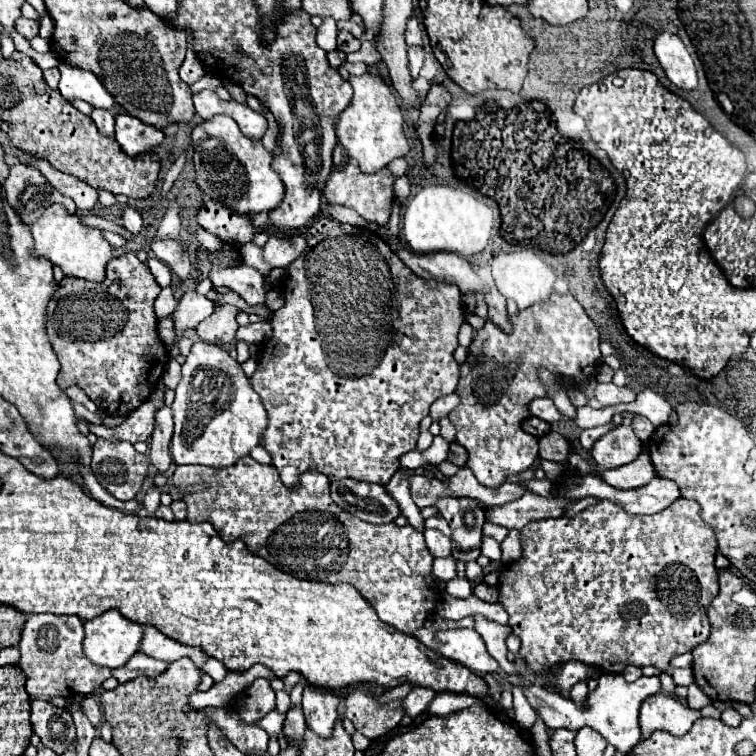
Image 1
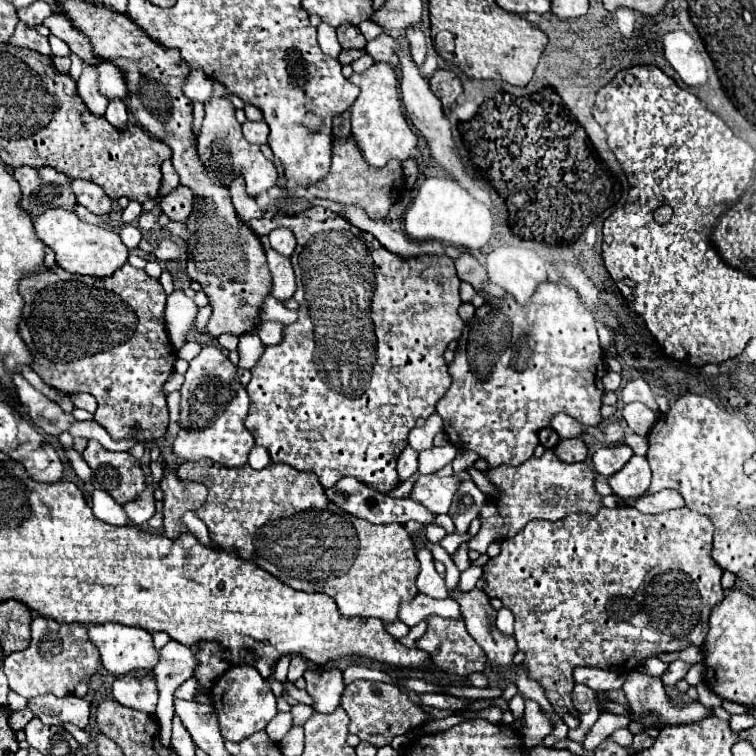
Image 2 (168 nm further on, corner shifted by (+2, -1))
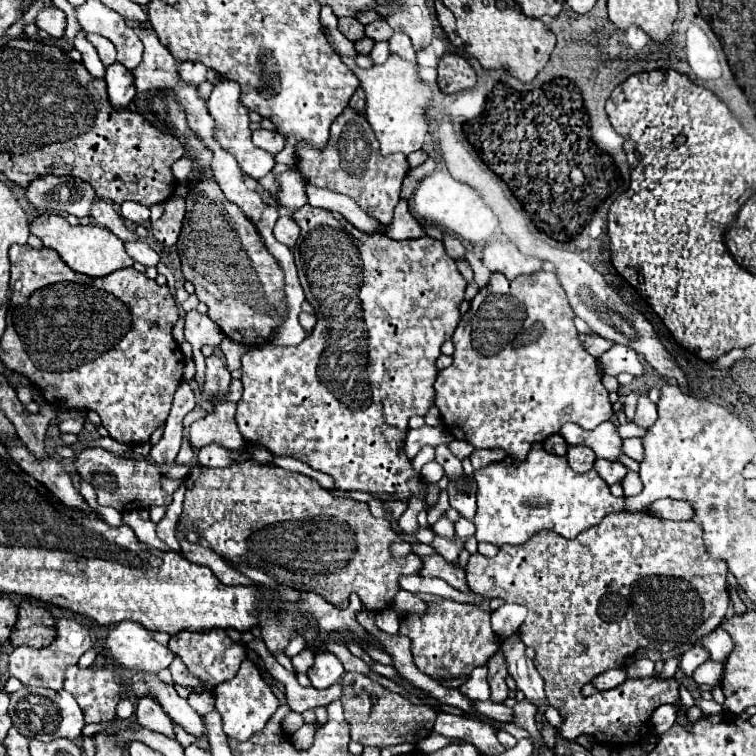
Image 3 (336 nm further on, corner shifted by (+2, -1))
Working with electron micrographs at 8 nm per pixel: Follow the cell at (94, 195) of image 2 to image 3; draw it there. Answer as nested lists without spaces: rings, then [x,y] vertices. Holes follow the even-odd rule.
[[[95,199],[93,207],[91,207],[91,217],[97,221],[97,225],[115,233],[121,241],[125,241],[125,243],[137,241],[135,233],[125,227],[125,221],[121,219],[121,215],[113,209],[113,203],[103,201],[103,199]]]

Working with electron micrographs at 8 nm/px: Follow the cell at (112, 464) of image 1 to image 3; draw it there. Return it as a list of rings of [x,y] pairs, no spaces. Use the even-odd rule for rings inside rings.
[[[93,447],[93,449],[83,449],[77,455],[75,469],[83,481],[93,485],[99,505],[111,505],[121,513],[141,511],[141,509],[153,507],[153,505],[167,507],[172,502],[172,496],[167,495],[161,489],[161,483],[159,483],[161,469],[155,463],[149,463],[147,459],[119,457],[119,455],[113,455],[101,447]]]

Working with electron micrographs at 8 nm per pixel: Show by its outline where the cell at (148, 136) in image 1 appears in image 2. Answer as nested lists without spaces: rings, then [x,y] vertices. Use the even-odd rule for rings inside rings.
[[[111,101],[105,113],[105,119],[119,131],[125,131],[129,121],[127,121],[127,107],[123,101]]]

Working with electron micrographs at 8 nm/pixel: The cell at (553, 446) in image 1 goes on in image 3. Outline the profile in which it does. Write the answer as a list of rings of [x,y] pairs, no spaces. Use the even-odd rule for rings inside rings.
[[[577,445],[577,447],[569,447],[569,451],[567,451],[567,461],[569,461],[571,469],[577,471],[577,473],[587,473],[587,471],[591,471],[595,459],[597,459],[597,457],[595,457],[593,449],[589,449],[589,447]]]

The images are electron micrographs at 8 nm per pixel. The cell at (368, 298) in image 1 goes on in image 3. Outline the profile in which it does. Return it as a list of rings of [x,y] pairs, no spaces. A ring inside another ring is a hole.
[[[303,205],[291,217],[301,227],[301,237],[299,237],[297,245],[293,247],[293,255],[295,255],[295,263],[297,263],[297,271],[299,271],[299,279],[301,279],[301,287],[305,291],[305,297],[315,309],[317,325],[309,333],[309,337],[305,337],[305,341],[297,347],[279,347],[279,345],[267,343],[265,347],[247,349],[243,353],[243,357],[241,357],[243,397],[237,401],[237,413],[235,413],[237,427],[239,427],[245,441],[249,441],[253,445],[263,445],[273,455],[297,457],[303,463],[307,463],[311,469],[331,475],[337,483],[337,489],[341,489],[341,491],[357,489],[357,491],[365,491],[371,497],[377,497],[381,501],[399,501],[399,499],[407,501],[409,497],[419,497],[425,503],[427,483],[421,477],[417,477],[417,473],[413,471],[411,459],[407,457],[407,453],[403,449],[403,441],[409,431],[409,419],[413,415],[425,415],[427,409],[435,401],[435,395],[433,395],[435,393],[433,383],[437,377],[435,361],[441,355],[441,345],[447,339],[451,339],[451,335],[461,319],[459,303],[463,301],[467,281],[457,271],[455,261],[451,257],[447,257],[447,251],[443,249],[443,243],[439,239],[423,235],[417,239],[395,241],[395,239],[381,235],[381,233],[363,233],[363,231],[355,229],[341,213],[333,213],[327,209],[315,209],[311,205]]]

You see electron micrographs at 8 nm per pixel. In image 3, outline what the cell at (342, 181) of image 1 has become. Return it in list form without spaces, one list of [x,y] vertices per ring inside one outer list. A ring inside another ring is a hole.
[[[347,107],[331,125],[331,135],[327,141],[327,147],[317,149],[305,141],[297,147],[297,169],[303,173],[303,177],[317,185],[331,189],[335,193],[349,195],[357,201],[357,205],[383,225],[389,225],[393,221],[395,205],[399,203],[399,191],[401,181],[409,171],[407,157],[403,153],[395,155],[381,155],[379,141],[367,123],[365,113],[355,111],[353,107]]]

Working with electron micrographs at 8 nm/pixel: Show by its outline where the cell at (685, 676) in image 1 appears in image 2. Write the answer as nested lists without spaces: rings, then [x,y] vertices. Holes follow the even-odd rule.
[[[695,663],[695,665],[691,665],[691,669],[689,669],[687,675],[685,675],[685,681],[687,681],[689,685],[695,687],[701,679],[703,679],[703,663]]]

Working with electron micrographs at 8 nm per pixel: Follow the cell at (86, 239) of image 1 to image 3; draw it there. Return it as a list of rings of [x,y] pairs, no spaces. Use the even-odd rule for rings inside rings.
[[[39,215],[31,225],[31,233],[43,241],[45,247],[61,253],[61,259],[77,273],[91,277],[105,277],[117,269],[131,267],[133,261],[125,251],[123,241],[119,241],[109,229],[99,225],[69,225],[69,221],[61,215]]]

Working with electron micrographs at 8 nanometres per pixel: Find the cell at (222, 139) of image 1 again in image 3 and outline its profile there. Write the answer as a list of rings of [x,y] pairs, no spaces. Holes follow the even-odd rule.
[[[221,79],[221,81],[215,85],[215,89],[213,89],[213,93],[211,93],[209,101],[207,101],[207,107],[209,107],[211,117],[213,117],[215,123],[217,123],[215,139],[219,141],[219,145],[221,145],[225,151],[229,151],[231,155],[235,155],[235,159],[237,159],[237,163],[239,163],[239,167],[241,167],[241,171],[243,171],[245,175],[249,175],[251,179],[263,179],[263,177],[273,169],[275,161],[273,161],[273,155],[269,155],[267,151],[257,149],[257,147],[251,143],[249,109],[247,109],[247,107],[241,103],[241,99],[239,99],[239,83],[229,81],[229,79]]]

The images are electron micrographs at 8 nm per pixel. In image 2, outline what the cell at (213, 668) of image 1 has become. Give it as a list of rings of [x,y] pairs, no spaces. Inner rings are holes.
[[[169,641],[161,649],[161,657],[153,669],[149,669],[143,677],[151,677],[157,683],[161,707],[157,707],[155,715],[159,719],[161,729],[161,743],[170,746],[173,719],[173,691],[193,677],[197,671],[195,649],[185,647],[177,641]]]

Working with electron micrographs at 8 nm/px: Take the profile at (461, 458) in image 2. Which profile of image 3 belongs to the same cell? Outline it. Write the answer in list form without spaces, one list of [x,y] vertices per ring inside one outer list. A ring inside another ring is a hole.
[[[479,449],[475,451],[469,459],[473,463],[473,467],[483,467],[483,465],[489,465],[489,463],[495,463],[495,461],[503,461],[507,457],[507,453],[503,449]]]

